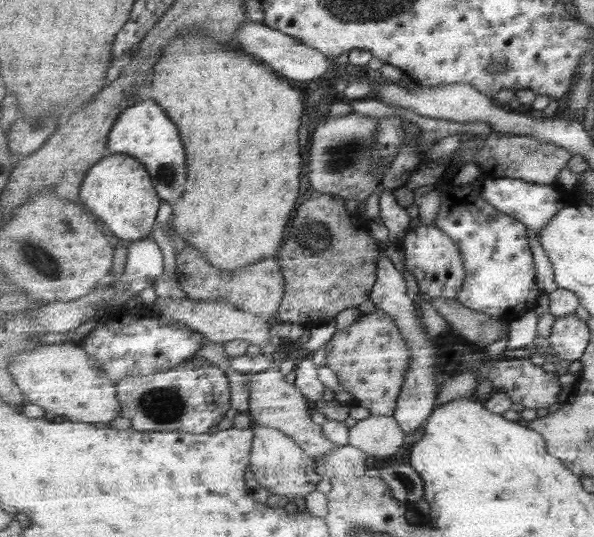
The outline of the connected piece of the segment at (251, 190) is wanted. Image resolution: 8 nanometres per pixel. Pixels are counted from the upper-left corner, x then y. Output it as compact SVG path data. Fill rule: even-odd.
M201 27L189 29L173 39L165 47L155 71L150 97L177 120L183 134L191 134L185 136L191 176L187 194L171 218L175 233L183 234L188 245L195 245L207 261L225 270L248 267L267 256L275 256L285 242L285 232L293 221L303 188L301 124L307 106L303 92L293 88L291 82L283 80L273 67L259 58L243 50L231 50L229 44L213 39L201 31Z

